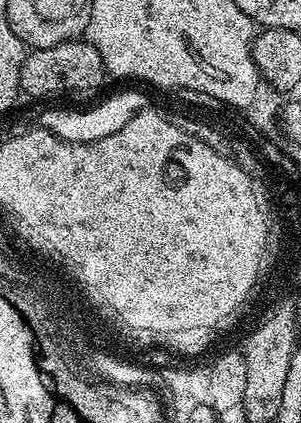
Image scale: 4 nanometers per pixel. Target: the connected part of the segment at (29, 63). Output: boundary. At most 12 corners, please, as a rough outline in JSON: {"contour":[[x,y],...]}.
{"contour":[[86,40],[32,49],[19,88],[63,98],[102,88],[107,70]]}

